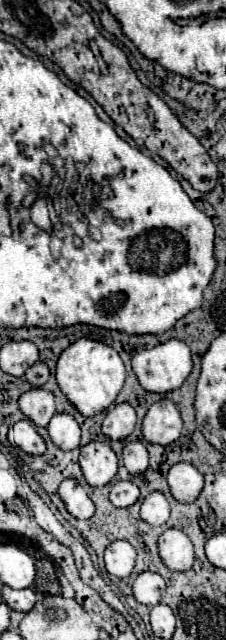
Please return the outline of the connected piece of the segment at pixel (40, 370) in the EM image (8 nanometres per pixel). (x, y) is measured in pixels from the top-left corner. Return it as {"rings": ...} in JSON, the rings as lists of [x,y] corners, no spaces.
{"rings":[[[36,362],[36,364],[32,364],[32,366],[26,370],[24,378],[26,378],[32,386],[44,386],[44,384],[48,382],[48,378],[50,378],[50,370],[48,370],[48,366],[46,366],[44,362]]]}

